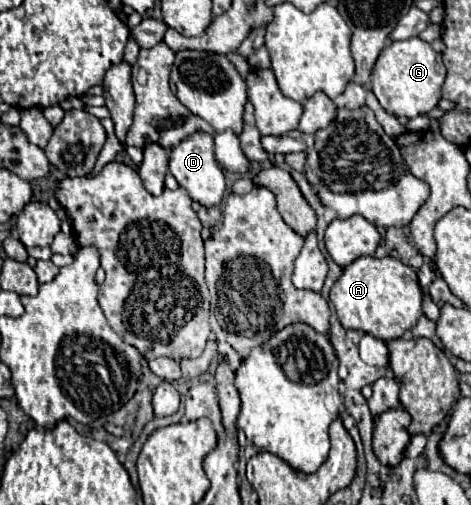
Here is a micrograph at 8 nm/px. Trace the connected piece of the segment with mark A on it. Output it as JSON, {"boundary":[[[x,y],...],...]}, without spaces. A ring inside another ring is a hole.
{"boundary":[[[362,256],[348,264],[330,290],[330,300],[344,328],[362,330],[384,342],[400,338],[422,316],[422,294],[416,272],[404,262],[384,256]]]}

